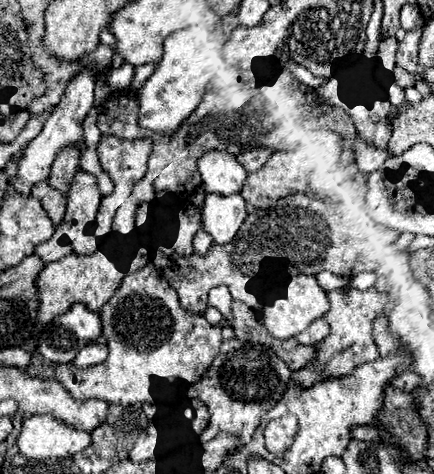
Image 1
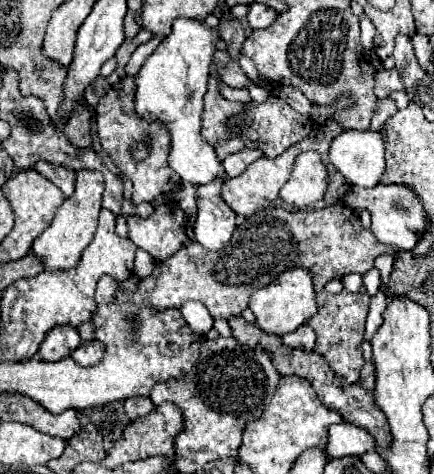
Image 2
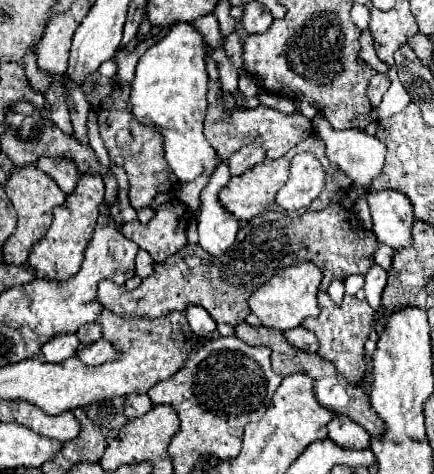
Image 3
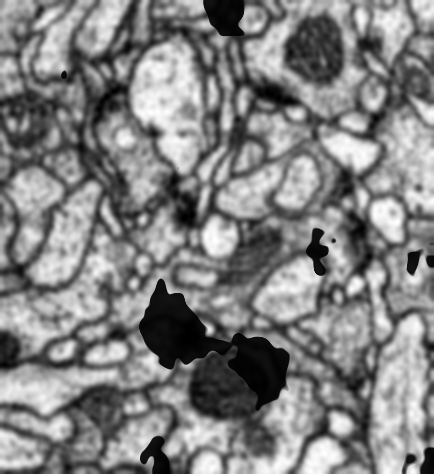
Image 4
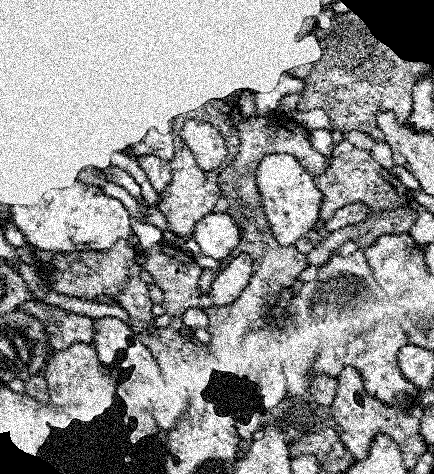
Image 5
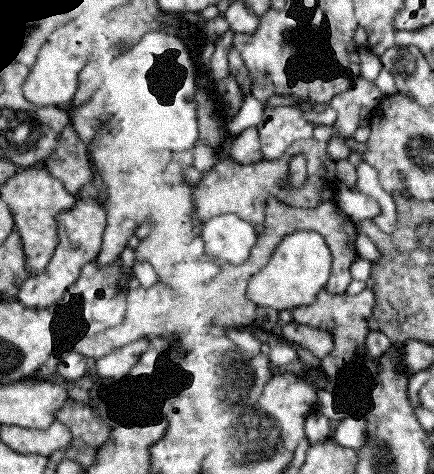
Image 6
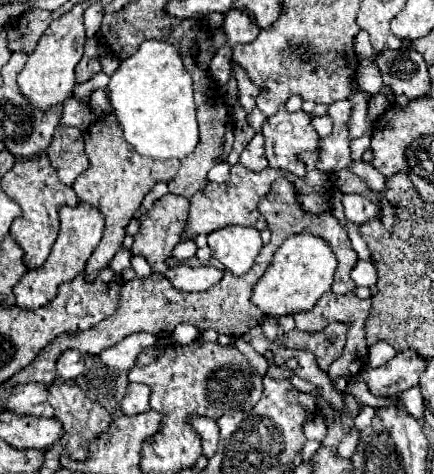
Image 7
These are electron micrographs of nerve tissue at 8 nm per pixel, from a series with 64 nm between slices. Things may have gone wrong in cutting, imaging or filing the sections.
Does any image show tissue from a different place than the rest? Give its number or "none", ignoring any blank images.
none

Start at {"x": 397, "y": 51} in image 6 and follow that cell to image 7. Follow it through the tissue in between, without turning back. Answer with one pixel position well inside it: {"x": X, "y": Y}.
{"x": 404, "y": 73}

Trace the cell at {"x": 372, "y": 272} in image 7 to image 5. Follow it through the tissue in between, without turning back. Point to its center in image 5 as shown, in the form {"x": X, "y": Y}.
{"x": 321, "y": 140}

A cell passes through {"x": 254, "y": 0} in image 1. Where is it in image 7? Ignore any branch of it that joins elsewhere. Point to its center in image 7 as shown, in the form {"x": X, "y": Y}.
{"x": 240, "y": 29}

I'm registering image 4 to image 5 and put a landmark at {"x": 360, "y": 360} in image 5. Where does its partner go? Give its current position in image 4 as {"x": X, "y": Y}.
{"x": 179, "y": 418}

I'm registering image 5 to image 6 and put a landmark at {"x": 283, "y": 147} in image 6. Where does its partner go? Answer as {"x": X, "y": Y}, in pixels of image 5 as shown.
{"x": 173, "y": 138}

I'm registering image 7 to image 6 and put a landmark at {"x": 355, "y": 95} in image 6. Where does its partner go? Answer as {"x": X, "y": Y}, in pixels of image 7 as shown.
{"x": 357, "y": 102}

